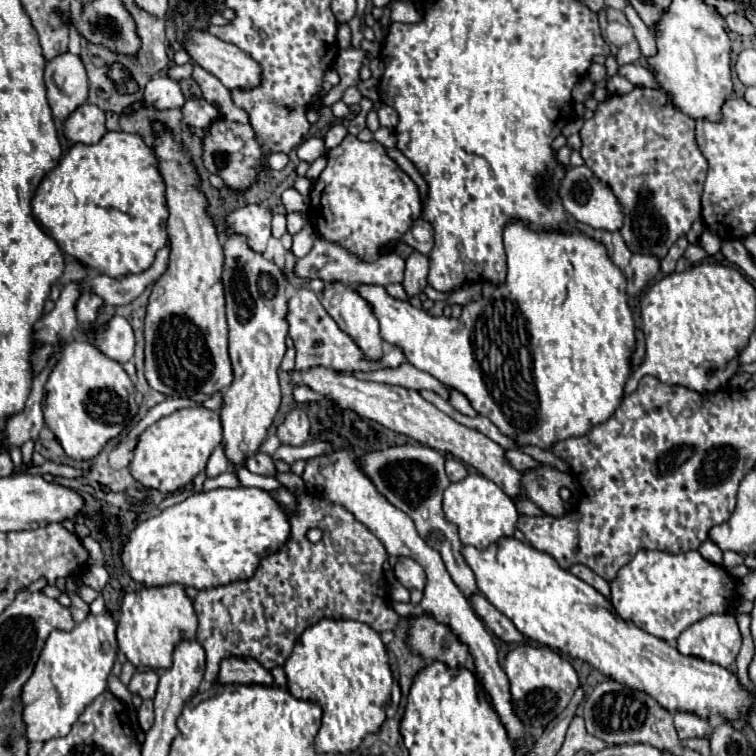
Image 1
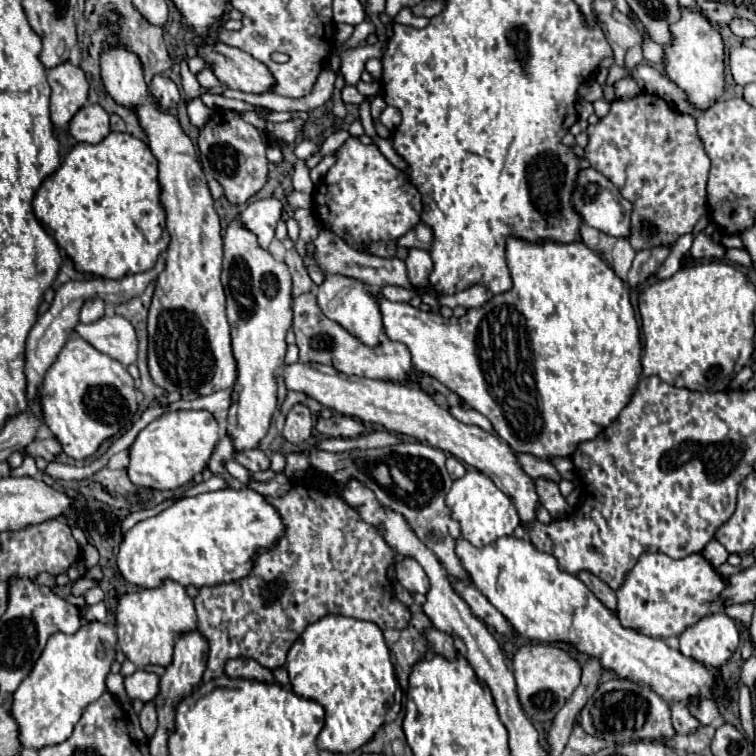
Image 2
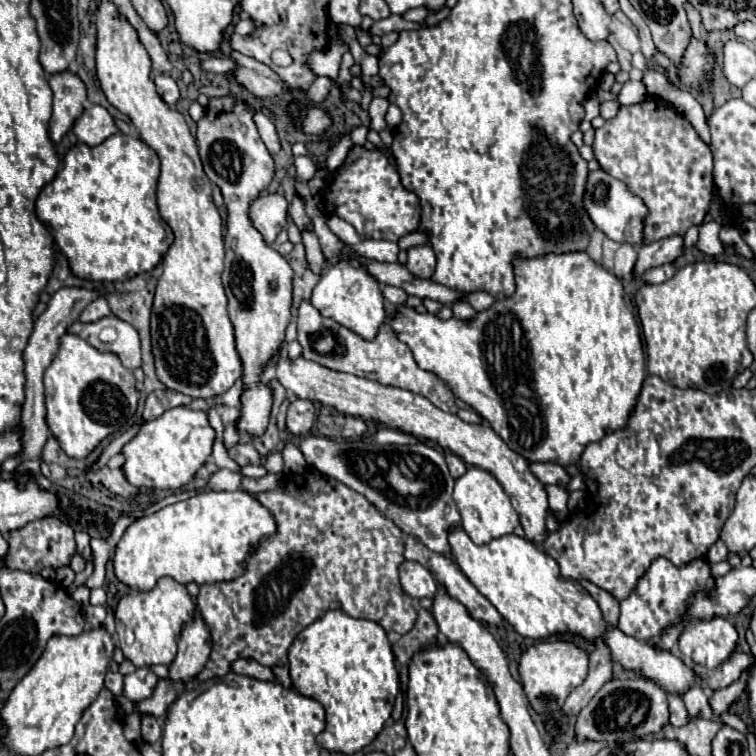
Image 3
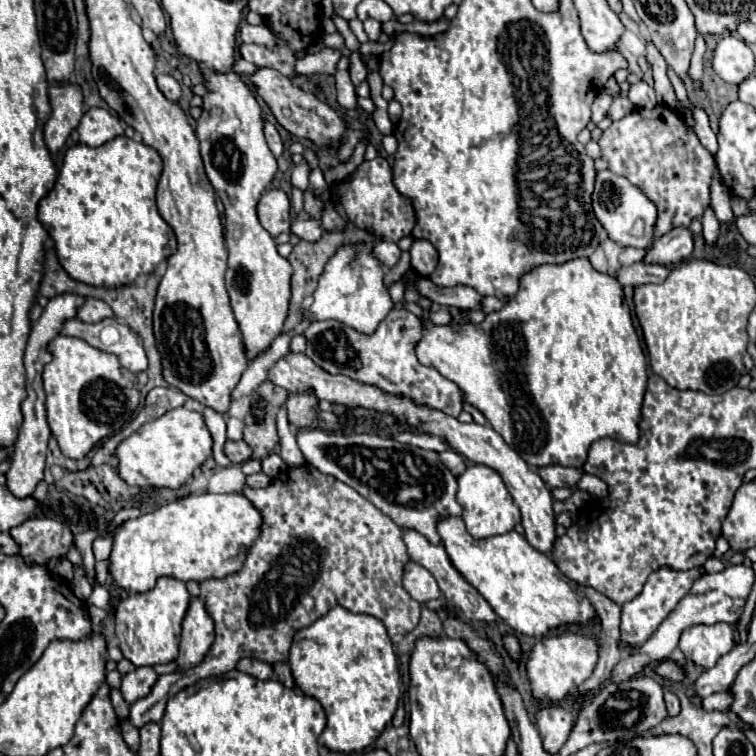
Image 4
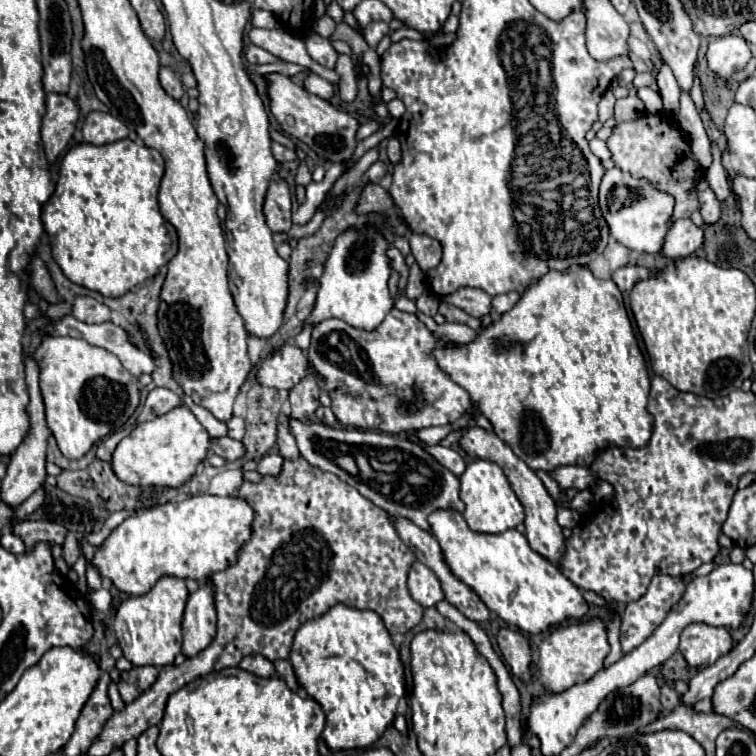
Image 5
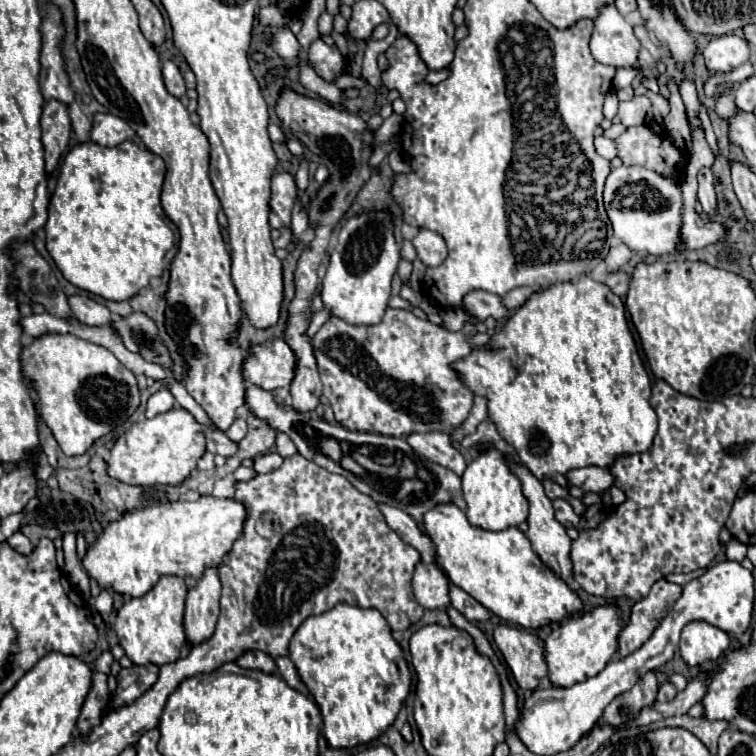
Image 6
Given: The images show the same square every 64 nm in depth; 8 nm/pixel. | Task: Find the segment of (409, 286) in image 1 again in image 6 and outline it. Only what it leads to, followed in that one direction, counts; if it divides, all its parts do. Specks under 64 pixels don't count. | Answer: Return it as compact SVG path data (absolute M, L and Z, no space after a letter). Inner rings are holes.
M420 230L412 238L412 244L424 266L438 266L440 262L444 262L446 254L448 254L444 238L430 230Z

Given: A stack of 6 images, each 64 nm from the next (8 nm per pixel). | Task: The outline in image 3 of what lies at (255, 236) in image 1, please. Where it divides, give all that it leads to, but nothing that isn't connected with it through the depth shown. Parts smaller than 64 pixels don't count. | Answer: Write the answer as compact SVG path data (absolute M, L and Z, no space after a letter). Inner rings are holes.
M266 194L252 202L248 216L252 220L252 226L256 226L256 230L262 234L264 242L272 244L276 240L276 234L288 226L286 208L288 202L282 194Z

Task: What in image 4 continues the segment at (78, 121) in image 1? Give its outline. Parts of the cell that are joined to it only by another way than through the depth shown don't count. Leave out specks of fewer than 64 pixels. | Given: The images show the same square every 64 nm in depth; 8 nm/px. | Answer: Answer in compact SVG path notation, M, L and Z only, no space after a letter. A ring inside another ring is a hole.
M88 108L76 130L80 134L80 142L88 146L102 146L108 140L124 134L120 120L104 108Z

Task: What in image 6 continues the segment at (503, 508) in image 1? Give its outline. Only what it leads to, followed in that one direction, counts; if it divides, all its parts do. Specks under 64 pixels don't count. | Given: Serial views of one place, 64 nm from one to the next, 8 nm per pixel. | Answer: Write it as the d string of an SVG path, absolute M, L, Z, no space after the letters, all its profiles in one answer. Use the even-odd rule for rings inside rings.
M496 448L484 450L476 460L472 460L462 474L462 492L468 504L466 518L472 526L482 530L500 532L510 526L518 526L528 518L528 502L522 494L520 480L510 472L504 454Z

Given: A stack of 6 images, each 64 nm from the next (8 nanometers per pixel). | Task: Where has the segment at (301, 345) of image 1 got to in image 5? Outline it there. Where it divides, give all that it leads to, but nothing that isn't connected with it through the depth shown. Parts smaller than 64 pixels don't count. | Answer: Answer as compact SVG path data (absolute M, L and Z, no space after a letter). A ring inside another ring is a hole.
M392 308L382 324L372 332L358 330L336 318L316 324L312 328L308 358L318 376L324 380L322 386L332 398L330 408L340 424L400 434L456 422L468 410L468 406L472 406L470 394L452 382L430 356L436 346L444 346L444 342L440 338L434 338L434 334L416 318L416 314Z

